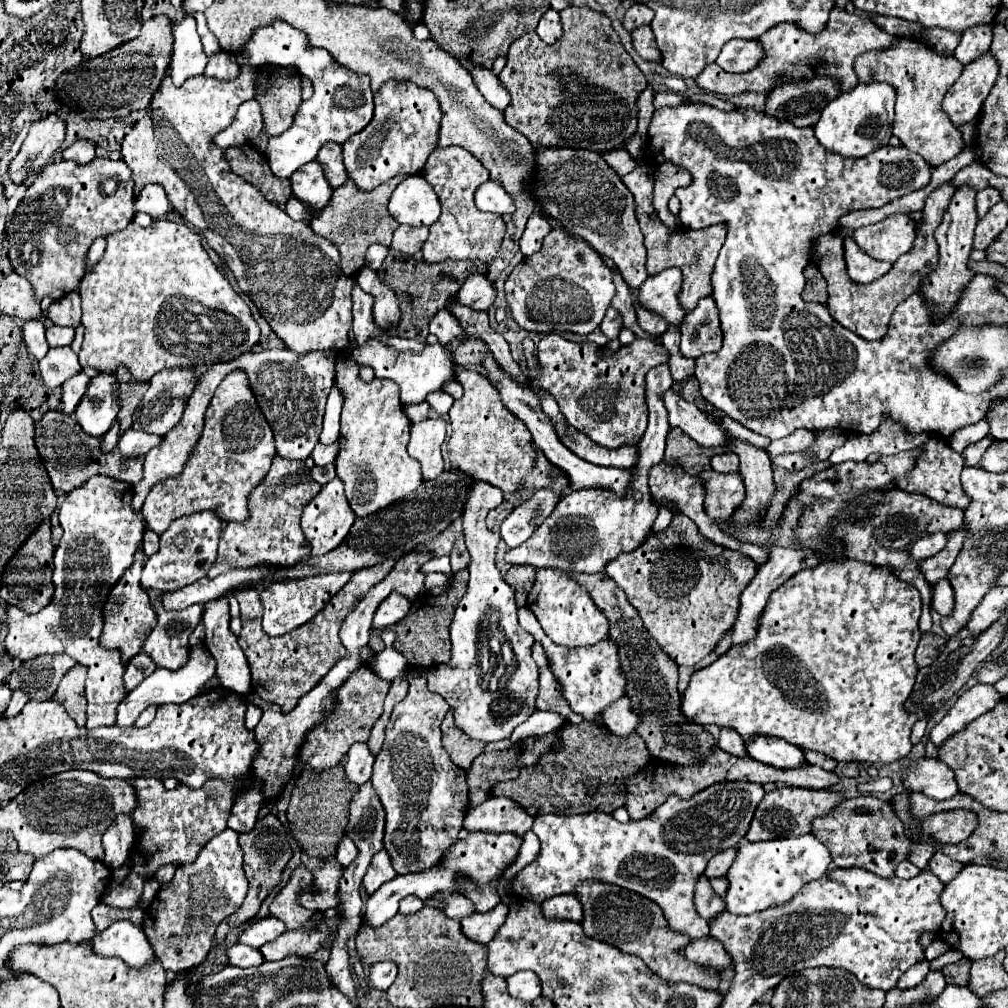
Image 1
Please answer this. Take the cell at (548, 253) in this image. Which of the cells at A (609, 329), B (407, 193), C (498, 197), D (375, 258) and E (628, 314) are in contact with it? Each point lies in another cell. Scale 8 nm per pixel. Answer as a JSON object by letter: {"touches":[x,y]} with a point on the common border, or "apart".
{"A":{"touches":[604,316]},"B":"apart","C":"apart","D":"apart","E":{"touches":[614,286]}}

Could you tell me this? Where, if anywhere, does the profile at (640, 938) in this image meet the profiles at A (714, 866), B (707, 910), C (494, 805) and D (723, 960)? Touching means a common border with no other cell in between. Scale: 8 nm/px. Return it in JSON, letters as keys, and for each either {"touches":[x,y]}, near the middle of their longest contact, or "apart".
{"A":"apart","B":"apart","C":{"touches":[639,894]},"D":{"touches":[698,962]}}

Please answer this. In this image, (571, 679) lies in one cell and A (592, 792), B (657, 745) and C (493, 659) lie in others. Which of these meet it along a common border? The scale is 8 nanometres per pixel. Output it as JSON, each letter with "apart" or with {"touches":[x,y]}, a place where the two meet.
{"A":{"touches":[589,720]},"B":{"touches":[618,664]},"C":{"touches":[523,627]}}

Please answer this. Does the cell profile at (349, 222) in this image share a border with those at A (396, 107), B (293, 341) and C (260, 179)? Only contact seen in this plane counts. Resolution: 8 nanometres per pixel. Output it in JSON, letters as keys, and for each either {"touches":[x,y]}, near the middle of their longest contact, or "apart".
{"A":{"touches":[378,184]},"B":{"touches":[333,244]},"C":"apart"}

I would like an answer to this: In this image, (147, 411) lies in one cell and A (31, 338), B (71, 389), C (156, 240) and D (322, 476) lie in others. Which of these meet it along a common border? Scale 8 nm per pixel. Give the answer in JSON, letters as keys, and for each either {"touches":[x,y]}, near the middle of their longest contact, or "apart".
{"A":"apart","B":"apart","C":{"touches":[175,367]},"D":"apart"}

